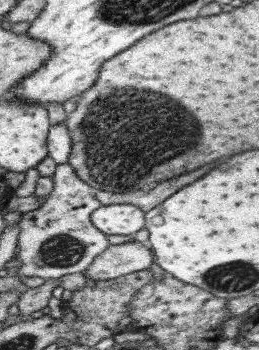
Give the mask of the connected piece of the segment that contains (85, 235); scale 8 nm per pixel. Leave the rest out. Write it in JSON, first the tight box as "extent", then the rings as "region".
{"extent":[16,162,109,280],"region":[[[67,162],[55,165],[51,178],[51,193],[34,209],[34,214],[21,213],[17,223],[16,256],[22,263],[16,270],[18,280],[26,276],[58,279],[76,272],[83,273],[94,257],[109,245],[106,235],[102,234],[89,219],[90,213],[101,205],[96,201],[97,189],[80,180]]]}

